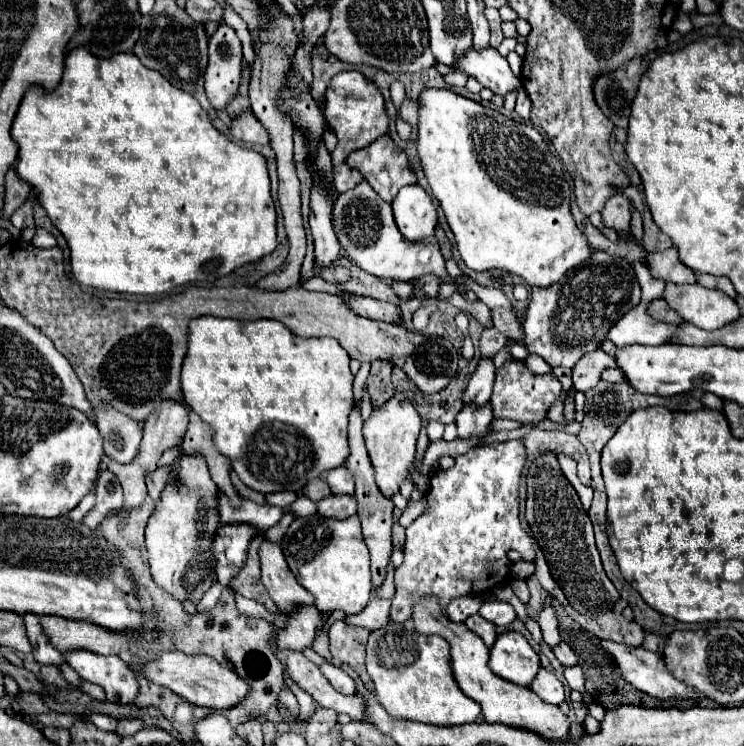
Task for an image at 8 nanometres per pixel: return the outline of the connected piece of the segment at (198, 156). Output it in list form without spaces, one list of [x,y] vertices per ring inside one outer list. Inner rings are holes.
[[[75,47],[67,59],[63,69],[63,79],[55,91],[41,91],[39,87],[31,87],[17,111],[13,121],[13,139],[19,143],[19,165],[17,173],[23,181],[27,181],[37,193],[39,203],[47,211],[53,225],[63,233],[71,249],[71,267],[73,275],[79,283],[113,291],[113,293],[133,293],[133,295],[159,295],[167,293],[177,285],[191,281],[215,281],[219,277],[229,275],[231,271],[255,263],[265,255],[271,255],[277,247],[277,225],[275,225],[275,203],[271,199],[269,175],[265,157],[253,149],[239,147],[229,141],[223,133],[219,133],[209,115],[199,107],[199,101],[185,91],[179,91],[163,75],[143,67],[143,63],[133,53],[119,53],[111,59],[97,59],[85,47]]]

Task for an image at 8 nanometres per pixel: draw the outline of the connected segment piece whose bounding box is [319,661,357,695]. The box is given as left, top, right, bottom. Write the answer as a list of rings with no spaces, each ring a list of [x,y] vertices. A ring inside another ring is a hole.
[[[327,661],[321,663],[319,669],[321,669],[321,673],[329,679],[329,683],[331,683],[337,691],[341,691],[343,695],[353,695],[353,693],[357,691],[355,679],[353,679],[345,669],[341,669],[341,667],[333,665],[333,663],[327,663]]]

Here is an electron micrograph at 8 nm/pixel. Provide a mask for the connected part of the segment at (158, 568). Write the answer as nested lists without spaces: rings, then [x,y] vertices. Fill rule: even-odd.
[[[183,453],[181,459],[171,463],[171,479],[159,503],[155,503],[145,531],[151,575],[159,587],[179,601],[191,599],[199,603],[203,593],[213,585],[215,557],[211,557],[211,543],[221,525],[217,507],[217,485],[209,475],[205,459],[201,455]]]

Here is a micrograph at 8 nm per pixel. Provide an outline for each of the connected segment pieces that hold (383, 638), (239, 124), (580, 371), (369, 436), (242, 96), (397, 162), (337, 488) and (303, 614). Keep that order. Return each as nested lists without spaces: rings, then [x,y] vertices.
[[[411,621],[387,623],[387,627],[371,631],[367,641],[367,673],[375,683],[377,701],[389,715],[431,725],[463,725],[477,719],[481,707],[455,683],[449,649],[449,643],[439,635],[419,635]]]
[[[251,111],[233,119],[231,131],[233,131],[235,139],[239,139],[243,143],[255,143],[255,145],[267,145],[269,143],[267,131],[263,129],[263,125],[257,121],[257,117]]]
[[[591,351],[585,353],[573,367],[573,389],[575,391],[587,391],[591,387],[595,387],[599,383],[599,375],[603,369],[607,367],[617,367],[615,359],[611,355],[607,355],[605,351]]]
[[[395,393],[387,401],[387,407],[373,411],[371,417],[365,421],[363,435],[365,435],[367,451],[369,451],[371,463],[375,467],[377,485],[385,497],[391,497],[393,493],[397,493],[401,481],[405,481],[409,477],[407,469],[415,457],[419,431],[421,431],[421,417],[417,415],[411,401],[405,399],[405,395],[401,395],[401,393]]]
[[[243,69],[243,81],[241,81],[241,87],[239,87],[239,93],[237,93],[237,97],[231,101],[231,105],[227,107],[227,113],[229,113],[229,117],[233,119],[233,115],[241,115],[243,111],[247,111],[249,109],[249,95],[247,95],[247,69]]]
[[[389,135],[379,137],[365,149],[353,151],[347,157],[347,163],[361,171],[375,193],[389,203],[395,199],[401,187],[417,183],[407,153],[401,151]]]
[[[337,467],[337,469],[331,469],[327,475],[325,475],[327,483],[331,485],[333,493],[335,495],[353,495],[355,491],[355,479],[351,475],[351,471],[345,471],[345,467]]]
[[[299,607],[295,613],[287,615],[287,629],[277,631],[279,649],[295,649],[303,651],[315,639],[315,629],[321,621],[321,615],[315,607]]]

